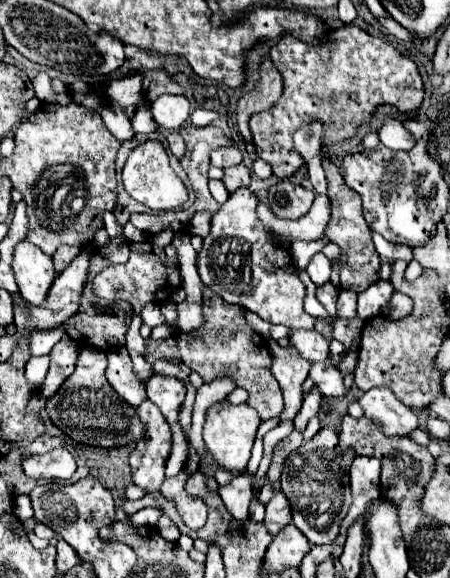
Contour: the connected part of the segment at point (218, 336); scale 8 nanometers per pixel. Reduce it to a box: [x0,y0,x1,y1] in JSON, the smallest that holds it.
[175,288,283,422]

